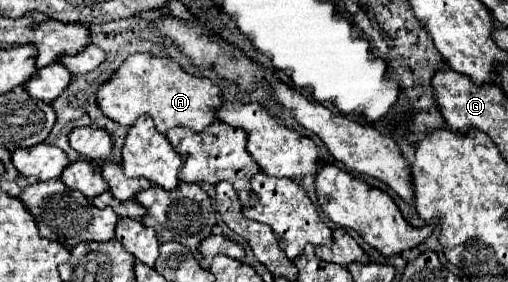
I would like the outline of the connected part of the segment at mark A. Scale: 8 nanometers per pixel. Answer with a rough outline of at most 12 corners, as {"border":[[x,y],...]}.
{"border":[[137,52],[97,88],[107,118],[161,134],[215,122],[221,90]]}

